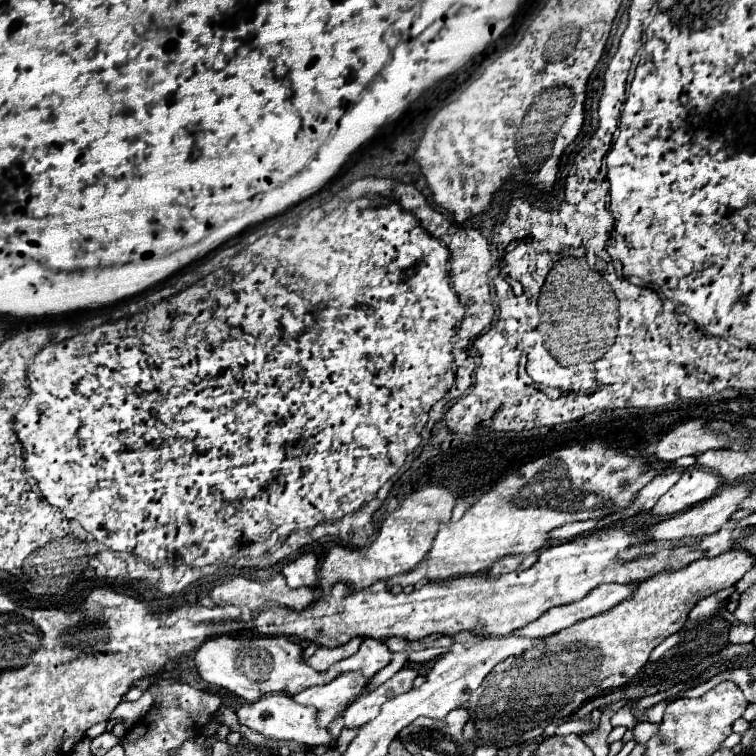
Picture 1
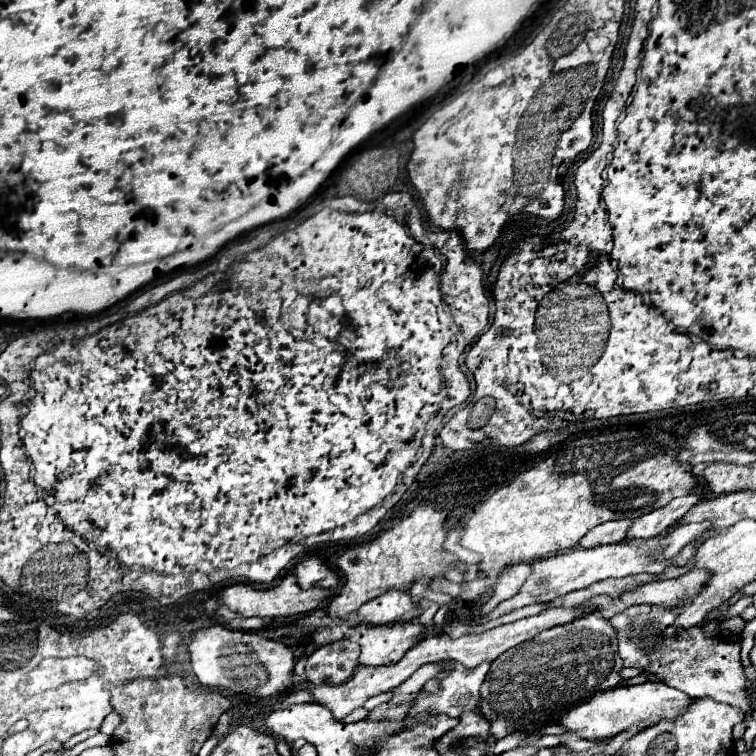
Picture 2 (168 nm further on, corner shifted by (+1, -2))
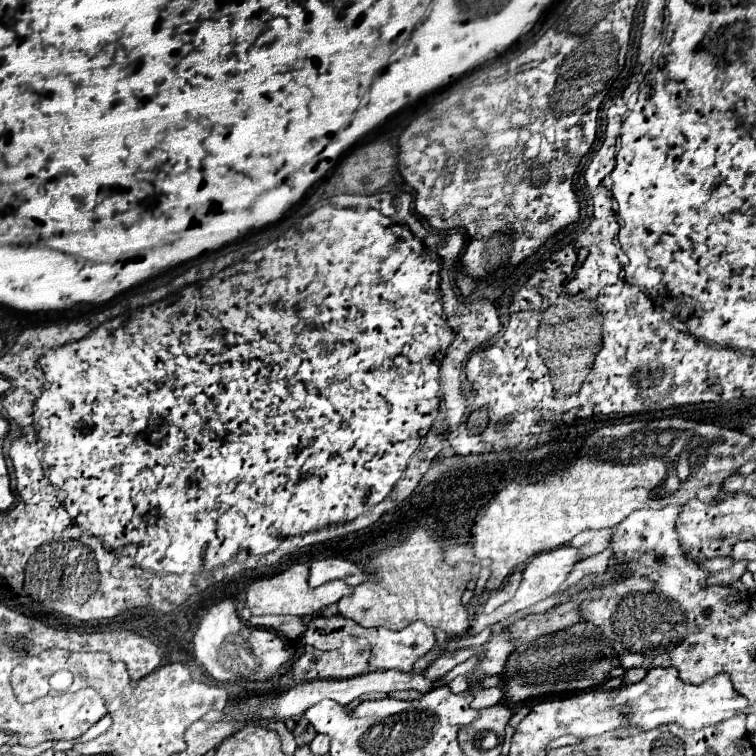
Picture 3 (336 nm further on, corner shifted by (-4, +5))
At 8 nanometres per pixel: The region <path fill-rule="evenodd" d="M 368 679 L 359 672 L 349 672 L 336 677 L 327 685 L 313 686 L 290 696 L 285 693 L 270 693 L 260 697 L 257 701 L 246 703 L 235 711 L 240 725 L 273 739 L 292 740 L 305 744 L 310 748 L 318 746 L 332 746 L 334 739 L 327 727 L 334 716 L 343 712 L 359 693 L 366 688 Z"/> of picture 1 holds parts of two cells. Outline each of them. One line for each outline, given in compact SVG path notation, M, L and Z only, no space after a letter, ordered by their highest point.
M359 672L344 673L327 685L308 687L296 693L293 699L313 708L316 711L315 722L318 728L327 728L335 715L343 712L357 699L368 682Z
M270 693L260 697L257 701L246 703L235 711L240 725L273 739L292 740L305 744L310 748L318 746L332 746L334 739L327 728L318 728L315 722L316 711L309 706L297 703L293 696L285 693Z

